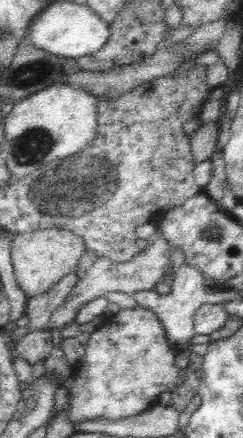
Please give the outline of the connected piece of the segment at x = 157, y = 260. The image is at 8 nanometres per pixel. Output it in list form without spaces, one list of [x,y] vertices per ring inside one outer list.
[[[156,228],[153,235],[146,240],[148,244],[144,250],[139,251],[131,261],[111,263],[108,259],[97,258],[93,262],[93,265],[86,271],[85,275],[73,286],[67,299],[53,311],[53,315],[49,319],[49,325],[45,327],[45,330],[49,331],[51,327],[62,327],[68,321],[75,320],[78,311],[86,303],[107,293],[121,292],[133,294],[143,290],[151,291],[153,285],[164,276],[164,273],[168,269],[170,251],[168,250],[166,241],[158,235]]]

